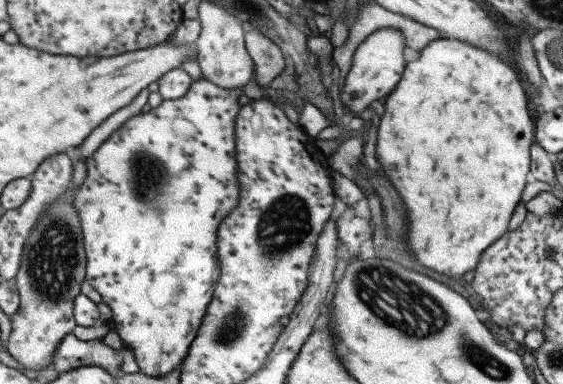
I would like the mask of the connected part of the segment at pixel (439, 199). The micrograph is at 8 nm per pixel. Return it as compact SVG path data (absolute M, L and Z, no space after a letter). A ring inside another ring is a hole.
M436 38L428 42L420 50L420 55L405 64L400 79L396 82L393 90L386 96L383 103L384 113L379 119L376 127L376 149L375 159L382 165L382 169L392 179L398 195L402 197L406 205L406 215L408 215L408 245L416 255L416 261L422 267L430 267L436 273L442 273L454 278L461 276L464 272L474 269L480 255L490 244L493 244L504 232L514 208L519 203L520 192L526 183L526 173L529 171L530 156L529 149L534 139L535 132L534 113L529 106L528 95L519 78L516 67L512 67L510 62L489 52L478 49L468 42L457 39Z

